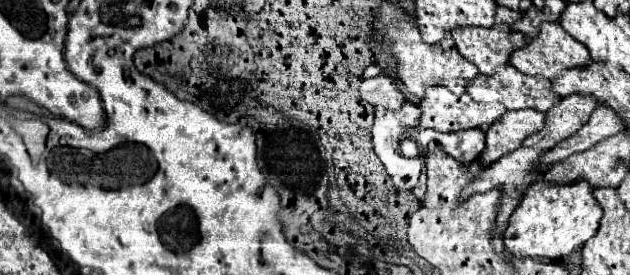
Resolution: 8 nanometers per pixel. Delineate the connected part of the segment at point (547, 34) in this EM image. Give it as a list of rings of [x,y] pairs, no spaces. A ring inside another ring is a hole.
[[[542,23],[540,35],[536,39],[530,39],[524,49],[514,51],[514,55],[510,57],[510,65],[514,65],[518,71],[526,75],[542,75],[546,79],[554,79],[558,71],[572,67],[586,67],[588,63],[590,63],[590,53],[586,51],[586,47],[572,35],[568,35],[560,23]]]

